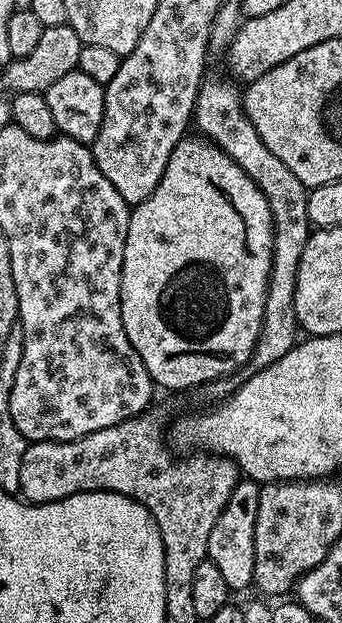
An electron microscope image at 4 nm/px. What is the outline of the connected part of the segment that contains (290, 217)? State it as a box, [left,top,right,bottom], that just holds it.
[192,80,311,370]

